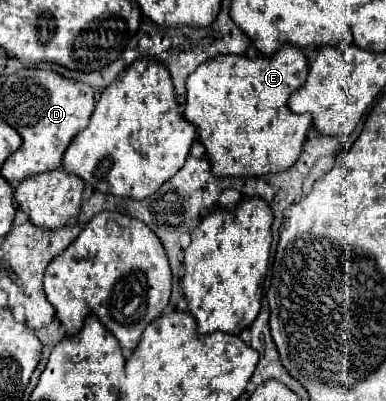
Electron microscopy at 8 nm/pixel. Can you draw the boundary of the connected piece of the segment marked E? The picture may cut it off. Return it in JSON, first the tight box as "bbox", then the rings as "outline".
{"bbox":[183,45,311,177],"outline":[[[283,45],[271,57],[265,55],[257,59],[249,59],[247,55],[213,57],[213,61],[199,65],[199,69],[195,69],[187,77],[187,99],[183,117],[197,127],[199,141],[205,145],[207,149],[205,155],[211,161],[213,173],[217,177],[279,173],[289,169],[297,161],[303,149],[303,141],[307,137],[307,129],[311,127],[311,115],[291,113],[287,101],[291,93],[299,89],[299,85],[303,85],[307,71],[309,63],[303,51],[295,45]]]}

